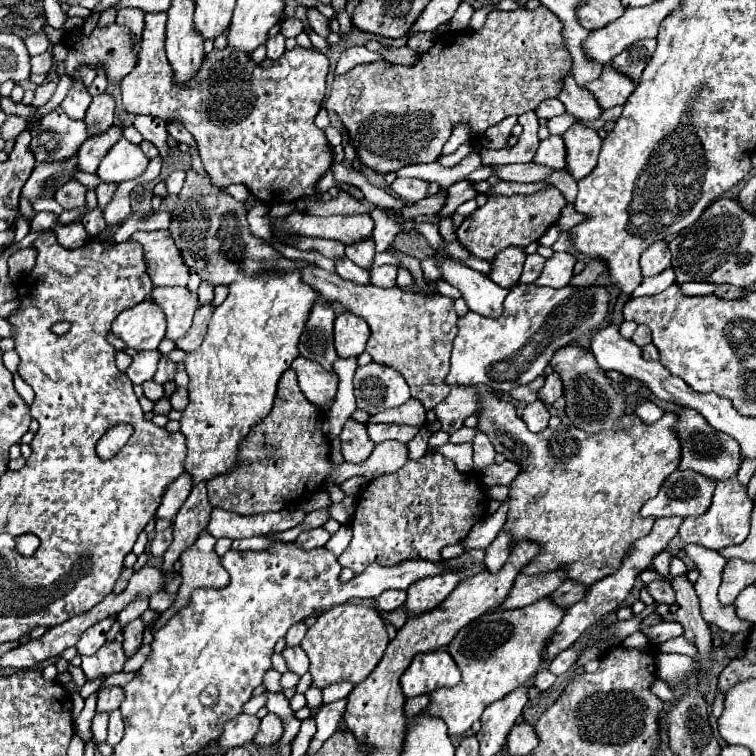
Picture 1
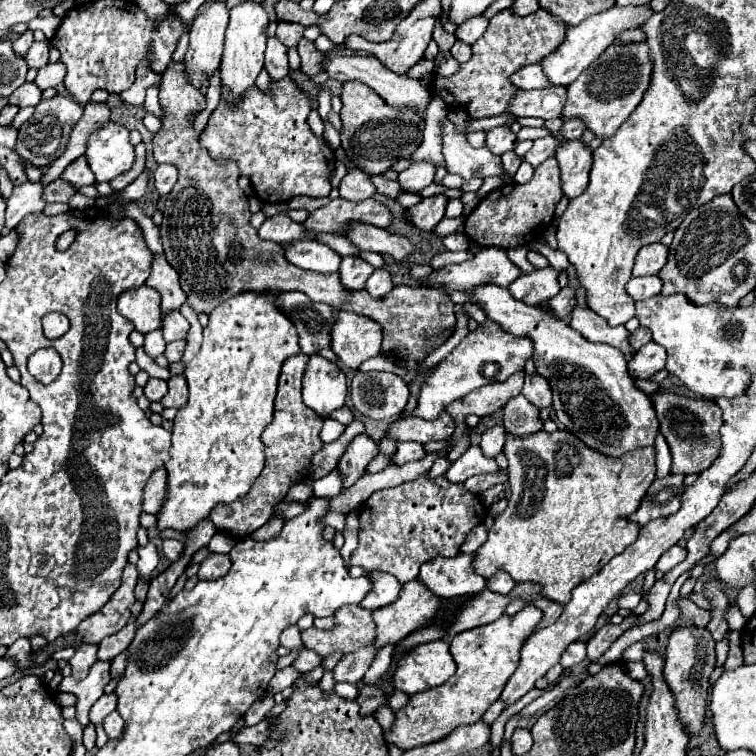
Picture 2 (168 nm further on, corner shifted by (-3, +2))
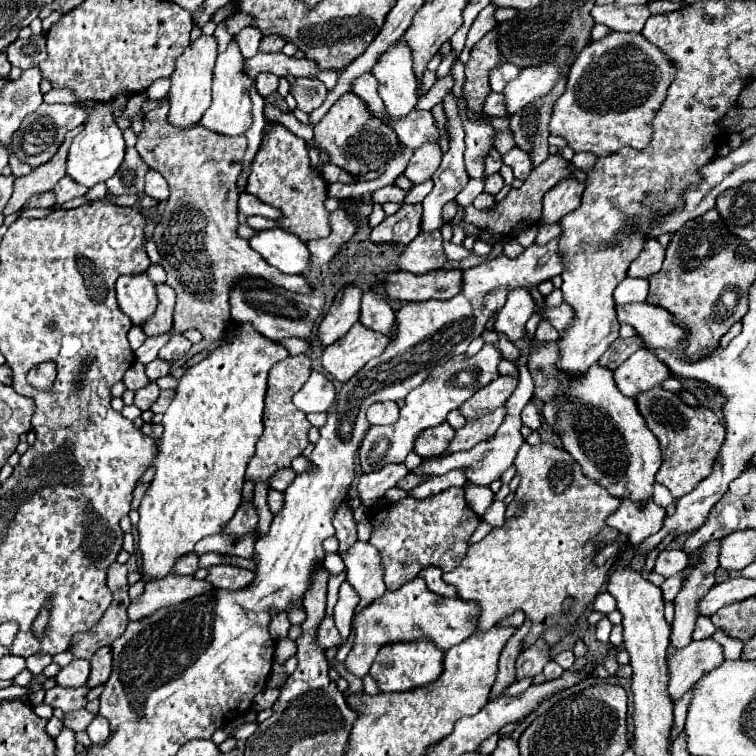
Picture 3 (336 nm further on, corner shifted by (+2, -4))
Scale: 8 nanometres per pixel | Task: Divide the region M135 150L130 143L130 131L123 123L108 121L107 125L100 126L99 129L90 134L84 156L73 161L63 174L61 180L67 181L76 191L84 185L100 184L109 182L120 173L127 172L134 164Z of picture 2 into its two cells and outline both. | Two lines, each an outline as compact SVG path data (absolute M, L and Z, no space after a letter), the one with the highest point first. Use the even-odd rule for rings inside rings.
M108 121L107 125L100 126L99 129L90 134L86 150L84 150L84 160L87 160L88 168L94 173L95 184L109 182L120 173L127 172L134 164L135 150L130 143L130 131L123 123Z
M84 156L67 166L60 178L63 181L67 181L68 184L71 184L72 188L75 188L76 191L84 185L95 184L94 173L91 171L91 168L88 168L87 160L84 160Z

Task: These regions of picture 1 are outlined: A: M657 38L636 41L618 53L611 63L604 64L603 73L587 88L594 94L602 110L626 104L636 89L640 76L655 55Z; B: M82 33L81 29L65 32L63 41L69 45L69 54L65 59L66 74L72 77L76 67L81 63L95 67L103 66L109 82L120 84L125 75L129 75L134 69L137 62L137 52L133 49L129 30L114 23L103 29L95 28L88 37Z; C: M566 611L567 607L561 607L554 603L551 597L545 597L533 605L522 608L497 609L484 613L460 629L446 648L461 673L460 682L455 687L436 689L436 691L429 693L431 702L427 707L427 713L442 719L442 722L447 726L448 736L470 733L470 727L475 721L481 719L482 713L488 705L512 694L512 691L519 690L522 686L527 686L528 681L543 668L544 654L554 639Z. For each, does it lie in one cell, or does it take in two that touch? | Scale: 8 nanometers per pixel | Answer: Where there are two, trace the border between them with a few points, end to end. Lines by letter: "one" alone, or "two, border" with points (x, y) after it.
A: two, border (611, 63), (616, 70), (636, 84)
B: one
C: one

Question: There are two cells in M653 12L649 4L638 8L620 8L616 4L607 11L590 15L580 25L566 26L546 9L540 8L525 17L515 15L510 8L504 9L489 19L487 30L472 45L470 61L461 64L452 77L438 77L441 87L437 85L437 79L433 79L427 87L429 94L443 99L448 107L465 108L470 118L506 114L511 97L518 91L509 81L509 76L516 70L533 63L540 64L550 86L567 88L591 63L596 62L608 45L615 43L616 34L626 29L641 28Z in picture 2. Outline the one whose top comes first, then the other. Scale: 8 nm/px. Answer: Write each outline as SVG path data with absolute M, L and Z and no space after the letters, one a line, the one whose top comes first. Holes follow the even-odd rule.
M616 4L607 11L590 15L587 19L581 21L580 25L566 26L563 41L540 62L545 80L548 81L550 86L567 88L567 85L575 81L591 63L596 62L599 54L603 53L608 45L615 43L616 34L626 29L641 28L644 21L653 12L649 4L638 6L638 8L620 8Z
M510 8L499 11L489 19L483 36L472 45L470 61L461 64L459 71L452 77L438 77L441 87L437 85L437 79L433 79L427 87L429 94L443 99L448 107L465 108L470 118L482 119L506 114L511 97L518 91L512 87L509 76L521 67L540 64L563 41L565 30L565 22L557 20L546 9L540 8L525 17L515 15Z

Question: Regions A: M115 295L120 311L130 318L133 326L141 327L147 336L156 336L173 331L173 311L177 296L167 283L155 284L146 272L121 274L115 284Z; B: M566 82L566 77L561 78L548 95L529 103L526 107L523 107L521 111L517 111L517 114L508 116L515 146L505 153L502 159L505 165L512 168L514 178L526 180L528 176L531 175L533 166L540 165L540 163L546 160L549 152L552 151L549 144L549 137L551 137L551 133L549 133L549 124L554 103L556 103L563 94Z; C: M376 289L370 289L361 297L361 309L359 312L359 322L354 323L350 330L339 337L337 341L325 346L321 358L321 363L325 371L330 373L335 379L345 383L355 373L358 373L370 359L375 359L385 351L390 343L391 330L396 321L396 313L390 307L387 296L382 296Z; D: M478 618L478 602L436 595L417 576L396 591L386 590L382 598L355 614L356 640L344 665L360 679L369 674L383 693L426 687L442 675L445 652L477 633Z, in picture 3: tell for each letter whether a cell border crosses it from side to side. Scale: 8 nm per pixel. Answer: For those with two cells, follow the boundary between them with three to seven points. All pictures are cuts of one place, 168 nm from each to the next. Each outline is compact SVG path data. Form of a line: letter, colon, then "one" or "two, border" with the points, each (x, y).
A: two, border (155, 284), (154, 288), (157, 298), (155, 309), (142, 327)
B: two, border (515, 146), (519, 146), (530, 154), (530, 161), (533, 165)
C: two, border (359, 322), (378, 333), (388, 336)
D: two, border (444, 652), (427, 639), (389, 642), (377, 652), (369, 666), (369, 673)

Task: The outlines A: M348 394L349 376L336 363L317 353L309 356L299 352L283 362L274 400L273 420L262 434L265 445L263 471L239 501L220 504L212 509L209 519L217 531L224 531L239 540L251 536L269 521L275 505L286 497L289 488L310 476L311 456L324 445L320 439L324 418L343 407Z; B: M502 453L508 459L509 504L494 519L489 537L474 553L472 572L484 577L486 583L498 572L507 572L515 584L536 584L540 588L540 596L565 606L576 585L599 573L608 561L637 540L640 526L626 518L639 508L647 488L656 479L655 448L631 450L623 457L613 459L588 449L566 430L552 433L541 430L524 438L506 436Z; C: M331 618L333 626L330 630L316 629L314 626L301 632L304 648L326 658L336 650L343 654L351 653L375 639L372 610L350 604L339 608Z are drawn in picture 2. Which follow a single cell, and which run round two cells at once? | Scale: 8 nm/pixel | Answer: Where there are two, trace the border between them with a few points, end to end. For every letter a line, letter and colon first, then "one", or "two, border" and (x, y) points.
A: two, border (310, 356), (301, 377), (301, 399), (323, 418)
B: one
C: one

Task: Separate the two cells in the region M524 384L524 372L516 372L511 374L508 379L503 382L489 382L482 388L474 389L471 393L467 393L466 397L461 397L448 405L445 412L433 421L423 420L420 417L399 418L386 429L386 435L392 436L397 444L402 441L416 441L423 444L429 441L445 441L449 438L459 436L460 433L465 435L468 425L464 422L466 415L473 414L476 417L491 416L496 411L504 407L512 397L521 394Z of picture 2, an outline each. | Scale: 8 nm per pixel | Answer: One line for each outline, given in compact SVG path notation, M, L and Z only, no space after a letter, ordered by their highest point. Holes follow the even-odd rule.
M524 372L511 374L503 382L489 382L482 388L474 389L448 405L445 412L454 417L456 423L455 436L460 433L465 435L468 425L464 422L466 415L473 414L476 417L491 416L504 407L512 397L521 394L524 384Z
M443 412L433 421L423 420L420 417L399 418L388 427L386 435L395 438L397 444L402 441L416 441L419 444L445 441L455 437L456 431L454 417L447 412Z

